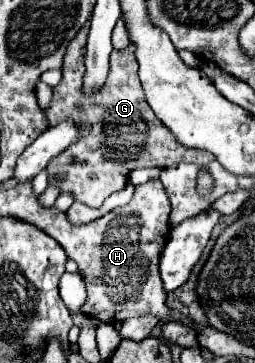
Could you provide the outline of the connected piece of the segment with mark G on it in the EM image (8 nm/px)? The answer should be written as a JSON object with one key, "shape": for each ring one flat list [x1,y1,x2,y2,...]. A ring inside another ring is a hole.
{"shape":[[86,20,78,34,70,40,62,62,62,82,52,88,50,106,44,110,48,126,60,124,60,120,74,120,80,128,78,140,48,162,48,182,58,182,60,194,72,194,74,200,98,208,110,194,124,190,134,168,172,166,180,162,212,162,214,156,210,152,190,150,176,144,172,132,154,116,142,92,138,60,134,54,136,46,132,42,124,50,112,50,110,74,104,86,94,94,84,94,84,44,88,28,90,20]]}

